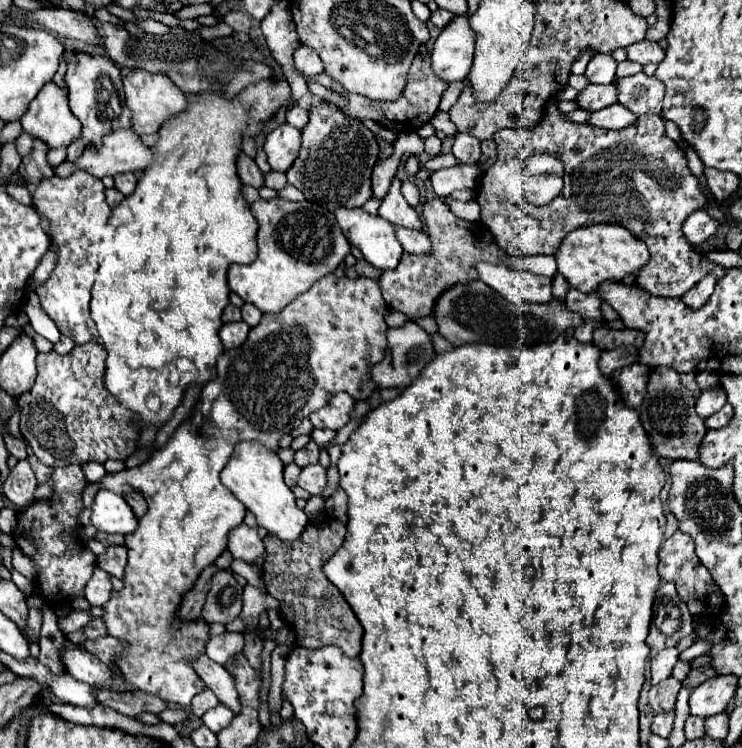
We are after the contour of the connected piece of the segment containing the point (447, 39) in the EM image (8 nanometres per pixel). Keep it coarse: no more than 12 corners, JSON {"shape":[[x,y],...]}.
{"shape":[[454,16],[434,42],[432,68],[446,82],[464,80],[476,36]]}

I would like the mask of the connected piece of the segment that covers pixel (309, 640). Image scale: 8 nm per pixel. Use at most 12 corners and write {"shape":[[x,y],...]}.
{"shape":[[330,514],[264,538],[266,592],[304,648],[358,658],[362,626],[322,564],[344,540]]}

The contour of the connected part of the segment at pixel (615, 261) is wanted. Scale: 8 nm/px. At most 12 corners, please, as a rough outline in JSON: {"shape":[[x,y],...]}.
{"shape":[[618,224],[566,236],[558,272],[586,294],[636,276],[646,244]]}

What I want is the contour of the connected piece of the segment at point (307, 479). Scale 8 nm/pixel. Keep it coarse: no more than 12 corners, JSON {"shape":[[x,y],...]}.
{"shape":[[320,464],[302,468],[298,486],[320,496],[326,470]]}

